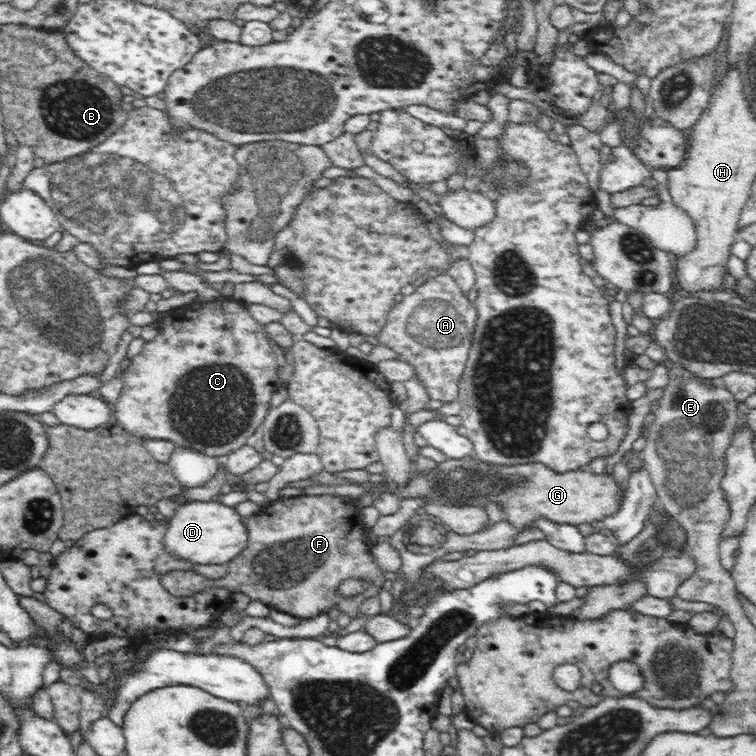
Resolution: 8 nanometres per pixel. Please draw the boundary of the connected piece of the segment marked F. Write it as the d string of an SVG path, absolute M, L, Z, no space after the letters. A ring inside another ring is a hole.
M336 493L322 495L303 494L302 496L279 497L275 502L266 504L264 507L262 507L259 513L256 515L243 518L243 523L246 525L247 530L247 547L242 553L235 556L229 563L227 563L227 573L224 574L224 576L221 576L221 578L218 579L206 579L206 576L202 576L202 574L194 572L193 570L169 571L166 572L165 575L161 576L161 585L170 594L178 597L194 598L198 594L204 594L204 591L210 588L224 588L228 589L228 591L232 593L244 592L244 594L250 596L251 599L262 600L262 602L266 603L271 609L275 609L280 612L286 612L286 608L290 608L290 606L286 606L286 602L294 602L294 610L288 610L287 613L302 619L324 614L330 608L334 607L339 610L339 613L343 612L352 619L360 618L364 615L360 612L360 605L364 602L364 600L366 600L366 598L378 596L379 592L383 588L386 578L384 576L384 570L377 565L375 558L373 558L373 554L371 554L372 542L370 542L367 537L367 535L370 533L370 528L367 528L365 524L362 523L362 519L360 519L360 508L355 505L355 503L356 500ZM353 576L356 576L358 579L370 579L370 581L372 581L372 588L368 588L368 590L364 591L363 593L353 597L348 597L346 599L344 599L344 597L340 597L340 595L336 595L337 587L340 585L340 582L343 582L348 578L353 578Z

